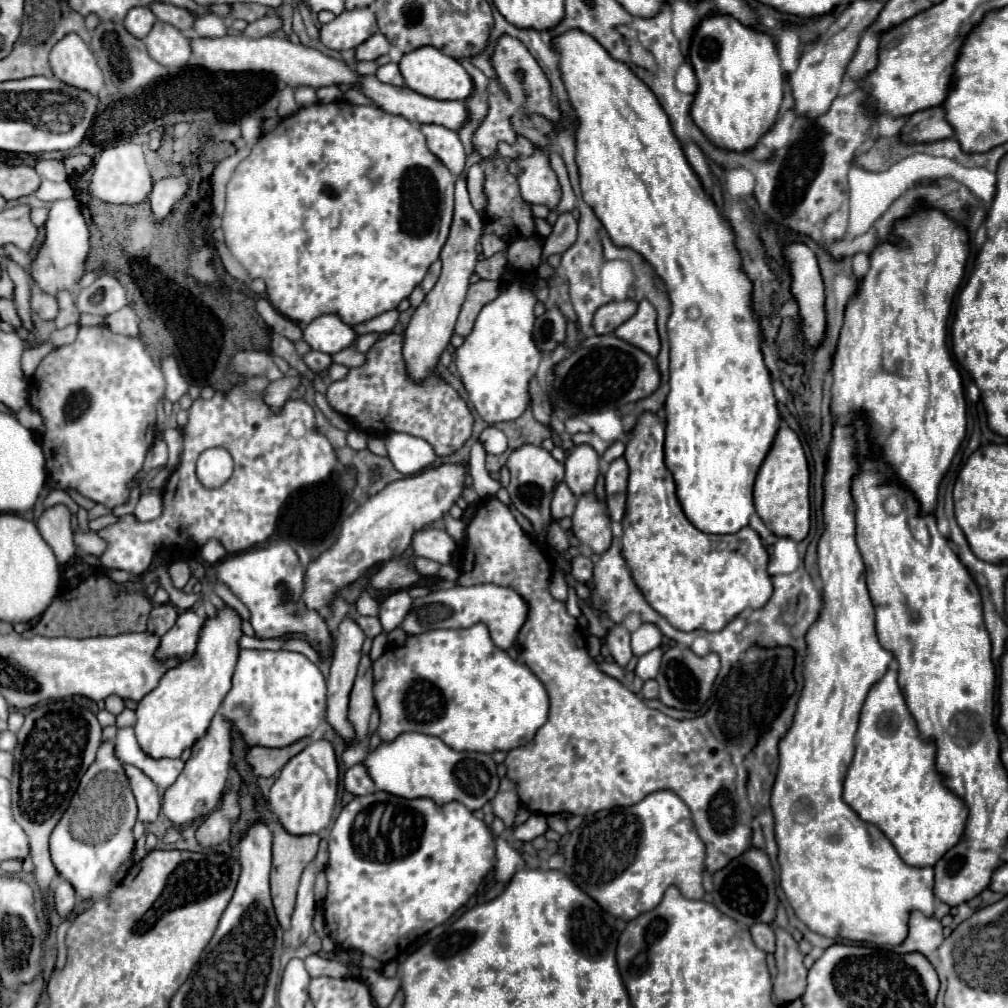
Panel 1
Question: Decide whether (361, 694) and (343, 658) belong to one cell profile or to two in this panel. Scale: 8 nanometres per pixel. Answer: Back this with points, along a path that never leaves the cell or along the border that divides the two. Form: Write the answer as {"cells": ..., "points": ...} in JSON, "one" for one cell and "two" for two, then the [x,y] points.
{"cells":"two","points":[[354,743],[355,731],[352,725],[350,725],[350,721],[348,721],[348,707],[350,693],[352,692],[357,675],[357,668],[365,652]]}

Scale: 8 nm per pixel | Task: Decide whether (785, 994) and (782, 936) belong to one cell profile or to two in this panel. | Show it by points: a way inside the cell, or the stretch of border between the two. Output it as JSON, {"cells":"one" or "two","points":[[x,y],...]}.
{"cells":"one","points":[[792,951]]}

